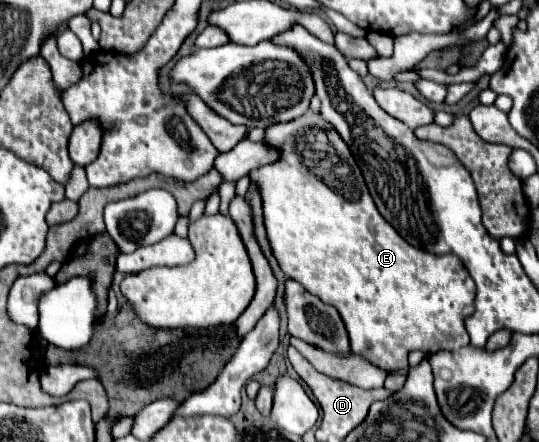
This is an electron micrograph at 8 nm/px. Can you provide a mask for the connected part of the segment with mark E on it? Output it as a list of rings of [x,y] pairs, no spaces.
[[[312,113],[312,115],[302,115],[294,121],[288,121],[288,123],[274,123],[270,127],[266,127],[264,131],[264,143],[268,147],[274,147],[280,157],[278,161],[270,163],[270,165],[264,165],[260,169],[254,169],[250,173],[250,181],[258,187],[260,191],[260,197],[262,197],[262,211],[264,211],[264,227],[266,227],[266,235],[268,235],[268,243],[270,243],[270,249],[280,265],[280,269],[294,281],[302,283],[310,293],[314,293],[316,297],[320,297],[324,303],[332,305],[338,309],[338,313],[342,315],[342,321],[348,329],[348,335],[350,335],[350,345],[352,345],[352,351],[356,355],[362,355],[364,359],[372,361],[374,365],[380,365],[384,371],[400,371],[400,369],[406,369],[408,367],[408,353],[414,351],[414,349],[420,349],[424,353],[436,353],[440,349],[446,349],[446,351],[456,351],[460,347],[466,347],[470,343],[468,339],[468,333],[466,333],[466,327],[464,327],[464,321],[474,313],[474,299],[476,299],[476,285],[472,281],[472,277],[468,275],[468,271],[460,265],[460,259],[454,257],[454,255],[432,255],[428,251],[422,251],[422,249],[416,249],[412,245],[408,245],[384,219],[382,215],[378,213],[374,201],[372,201],[372,195],[368,193],[368,187],[364,183],[364,177],[362,177],[362,171],[350,151],[350,147],[344,143],[344,139],[338,135],[338,131],[322,119],[320,113]]]

